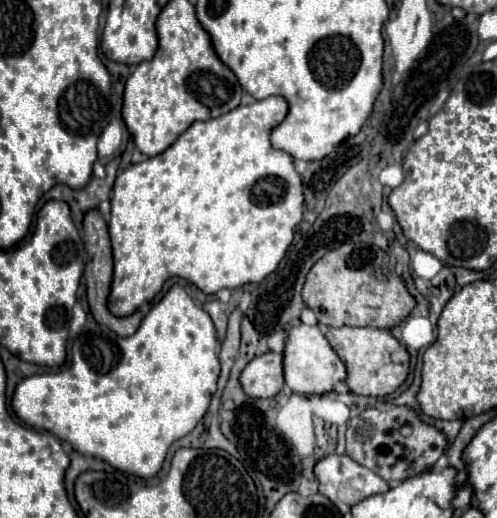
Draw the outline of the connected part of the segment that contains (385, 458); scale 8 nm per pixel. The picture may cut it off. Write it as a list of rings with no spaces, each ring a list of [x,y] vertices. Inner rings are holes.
[[[403,405],[391,407],[387,411],[365,409],[357,417],[353,417],[347,427],[345,455],[377,473],[387,483],[399,483],[433,467],[435,461],[443,455],[445,447],[447,437],[437,427],[423,423],[411,407]]]

